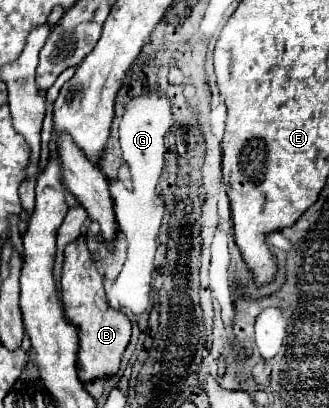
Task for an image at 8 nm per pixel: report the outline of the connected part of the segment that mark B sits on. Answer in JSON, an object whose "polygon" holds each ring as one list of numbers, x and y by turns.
{"polygon":[[78,238,70,242,64,250,64,270,62,270,62,304,64,314,70,324,74,324,80,338,78,350,78,376,82,382,96,382,98,378,110,378,120,368,120,358,130,342,132,326,128,316,120,310,112,310,104,284,102,274,96,268,92,254,86,248,86,240]]}

